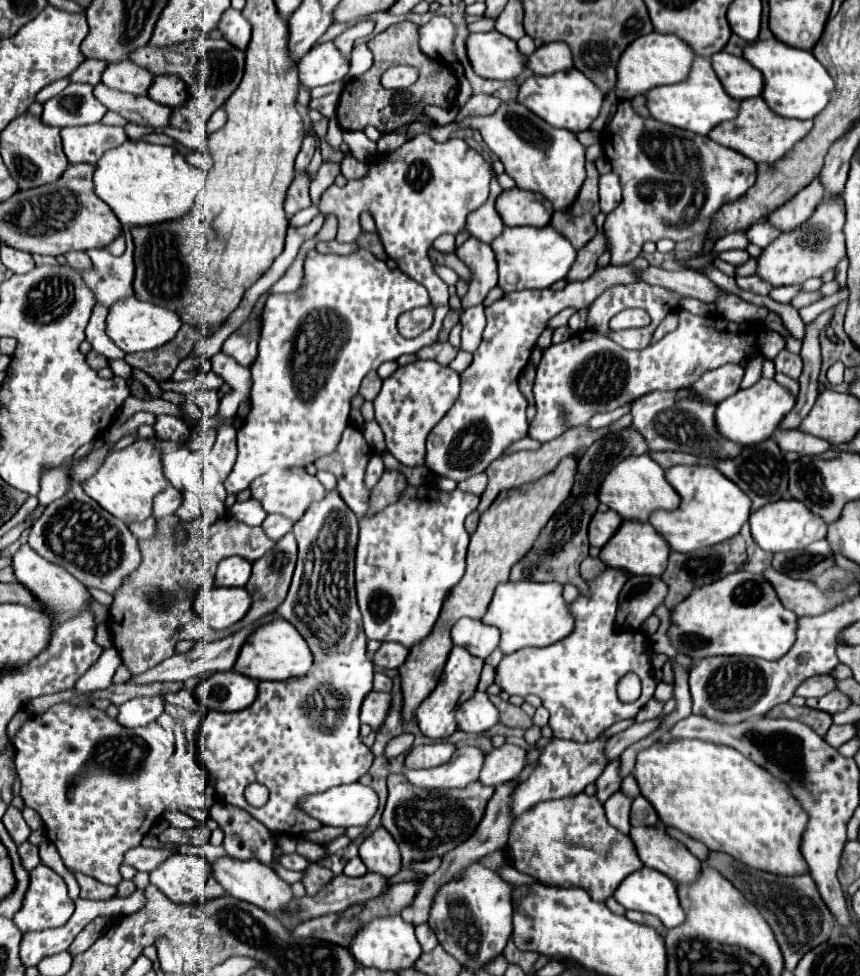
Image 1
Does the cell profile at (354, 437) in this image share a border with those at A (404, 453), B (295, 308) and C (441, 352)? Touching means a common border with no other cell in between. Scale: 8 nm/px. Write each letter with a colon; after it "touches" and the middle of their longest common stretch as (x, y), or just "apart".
A: apart
B: touches (336, 445)
C: apart

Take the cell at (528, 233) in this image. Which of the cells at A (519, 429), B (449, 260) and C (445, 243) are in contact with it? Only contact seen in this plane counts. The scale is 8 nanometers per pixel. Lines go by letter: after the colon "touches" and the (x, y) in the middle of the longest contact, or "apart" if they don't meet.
A: touches (527, 289)
B: apart
C: apart

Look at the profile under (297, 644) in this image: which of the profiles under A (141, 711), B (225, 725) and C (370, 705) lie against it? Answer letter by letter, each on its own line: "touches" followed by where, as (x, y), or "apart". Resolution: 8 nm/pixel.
A: apart
B: touches (307, 645)
C: apart

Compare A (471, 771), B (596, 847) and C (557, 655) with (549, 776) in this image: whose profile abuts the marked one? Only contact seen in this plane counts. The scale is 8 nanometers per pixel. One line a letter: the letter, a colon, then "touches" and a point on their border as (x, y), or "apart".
A: apart
B: touches (545, 800)
C: touches (576, 740)

